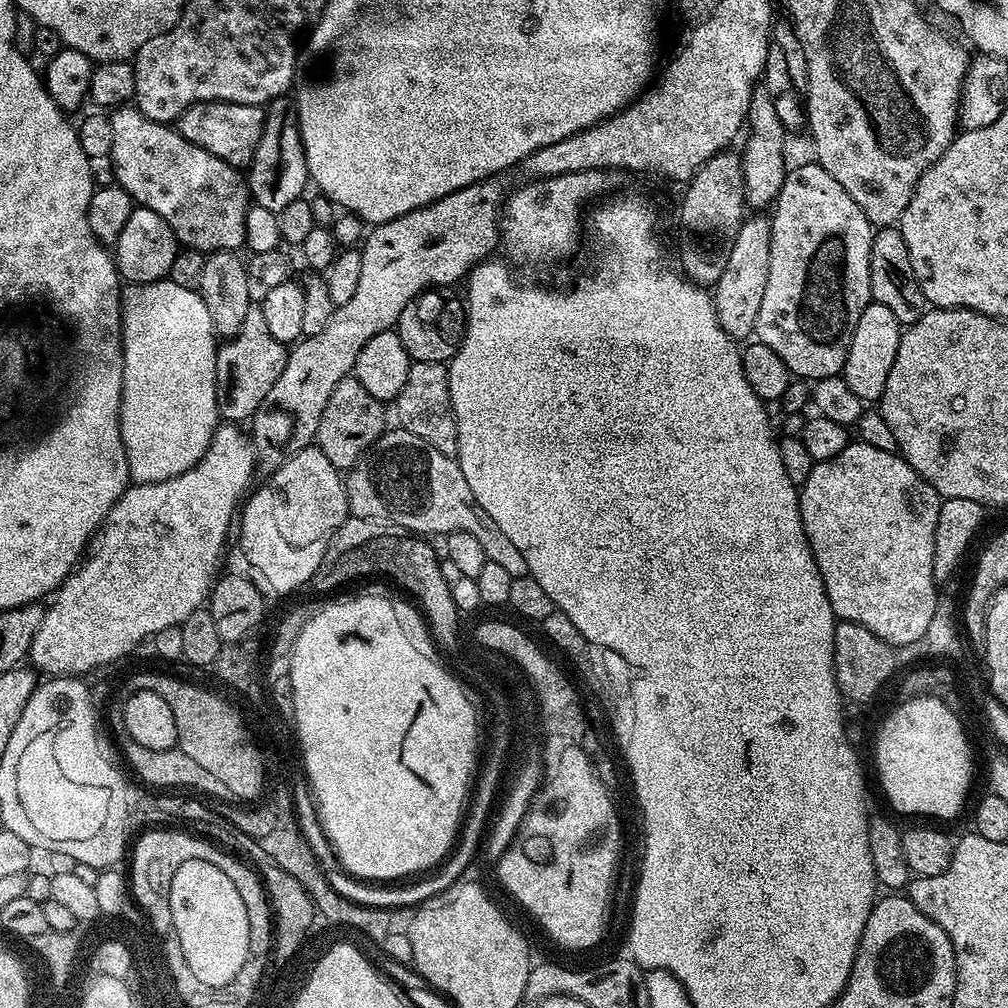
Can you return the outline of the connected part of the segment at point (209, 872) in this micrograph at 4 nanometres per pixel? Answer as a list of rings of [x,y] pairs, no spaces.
[[[182,862],[170,882],[168,901],[186,966],[196,981],[211,988],[221,988],[239,977],[242,966],[248,964],[252,931],[248,907],[242,902],[242,894],[238,894],[234,882],[210,862]]]

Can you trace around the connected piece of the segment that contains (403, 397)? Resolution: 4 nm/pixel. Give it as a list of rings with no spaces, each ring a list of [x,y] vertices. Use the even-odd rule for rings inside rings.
[[[413,360],[406,374],[406,386],[402,386],[394,401],[399,427],[410,434],[422,438],[434,450],[447,456],[456,454],[456,415],[450,402],[450,382],[448,370],[438,362],[418,362]]]

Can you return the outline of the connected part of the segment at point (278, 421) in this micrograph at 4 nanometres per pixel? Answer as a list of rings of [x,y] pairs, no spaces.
[[[504,174],[491,176],[462,190],[454,190],[454,194],[446,194],[442,199],[424,208],[414,210],[410,214],[402,214],[385,224],[377,224],[367,233],[360,248],[362,275],[358,278],[358,290],[354,290],[354,298],[336,307],[322,334],[304,336],[289,351],[288,361],[278,382],[274,382],[270,394],[266,394],[262,406],[250,421],[250,439],[253,448],[256,449],[259,463],[263,467],[265,464],[268,470],[276,468],[282,460],[280,451],[291,440],[290,448],[293,453],[303,450],[315,441],[322,410],[326,410],[326,402],[330,394],[334,394],[334,386],[338,386],[342,378],[353,375],[362,346],[366,346],[366,342],[370,342],[374,334],[395,329],[396,319],[402,314],[402,310],[406,310],[406,306],[414,297],[433,286],[456,284],[459,280],[461,283],[477,264],[489,259],[495,253],[492,251],[498,248],[500,240],[502,205],[510,195],[508,178]]]

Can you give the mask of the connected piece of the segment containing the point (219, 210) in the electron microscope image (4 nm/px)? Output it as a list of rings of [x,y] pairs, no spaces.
[[[121,106],[111,113],[114,126],[114,146],[110,157],[115,183],[131,194],[141,208],[154,210],[183,247],[209,254],[216,251],[233,251],[245,247],[246,214],[250,207],[250,193],[241,169],[222,158],[194,146],[172,124],[159,124],[135,106]]]

